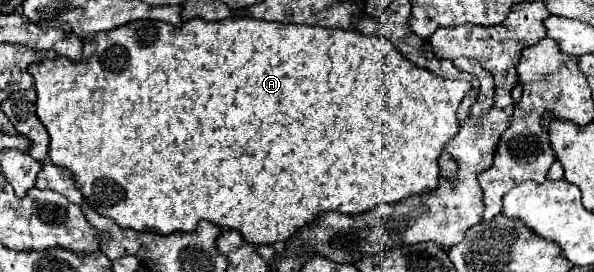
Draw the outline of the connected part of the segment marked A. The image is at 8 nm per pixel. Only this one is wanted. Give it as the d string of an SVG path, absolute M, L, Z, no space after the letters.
M194 17L190 21L184 21L180 27L172 27L170 23L162 23L162 21L136 21L136 23L128 23L120 29L114 29L112 33L98 33L96 37L88 37L88 41L82 41L82 43L84 43L84 53L82 53L80 63L70 63L64 57L56 57L56 59L32 63L30 69L28 69L28 73L34 77L34 89L38 93L36 113L50 133L48 155L50 155L52 163L66 167L72 175L76 175L76 183L78 183L86 203L96 213L110 217L112 221L116 221L122 227L130 227L130 229L138 229L138 231L154 231L154 233L162 233L162 235L170 235L174 231L192 231L198 225L198 221L206 219L206 221L218 225L220 229L234 229L234 231L242 233L244 241L252 241L252 245L274 245L274 243L286 243L288 237L292 237L300 227L310 225L322 213L338 211L338 213L344 213L344 215L360 215L360 213L374 209L380 203L400 203L402 199L408 199L412 195L434 191L438 187L438 157L440 157L440 151L458 133L460 127L458 127L458 119L456 119L456 109L458 109L462 97L472 89L472 85L468 81L442 79L440 75L434 75L434 73L430 73L422 67L416 67L400 51L396 51L396 47L384 37L368 37L368 35L362 35L362 33L356 33L356 31L350 31L350 29L346 31L346 29L324 29L324 27L312 27L312 25L276 23L276 21L264 21L264 19L254 19L254 17L240 17L240 19L228 17L228 19L222 19L222 21L204 21L200 17Z

